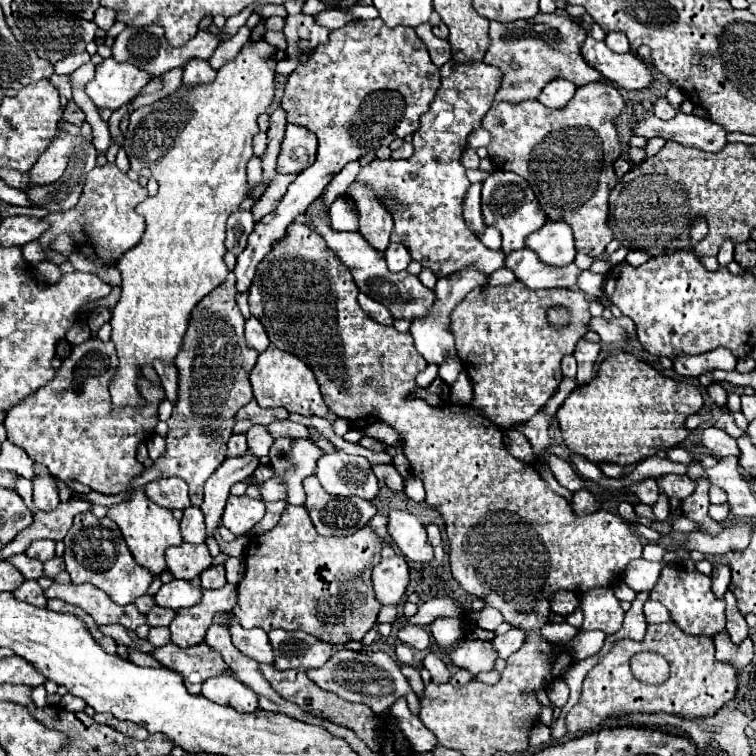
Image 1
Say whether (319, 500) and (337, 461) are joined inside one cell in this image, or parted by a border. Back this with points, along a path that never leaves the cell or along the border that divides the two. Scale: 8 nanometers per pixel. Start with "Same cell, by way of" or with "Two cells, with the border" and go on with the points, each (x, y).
Two cells, with the border (314, 475), (320, 481), (322, 488), (324, 488), (324, 490), (328, 492), (328, 494), (337, 497), (360, 497), (364, 500), (370, 501)

